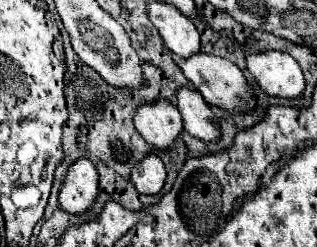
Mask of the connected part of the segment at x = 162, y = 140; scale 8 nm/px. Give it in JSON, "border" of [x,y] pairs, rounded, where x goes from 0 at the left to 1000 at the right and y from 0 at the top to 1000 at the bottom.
{"border":[[[530,405],[442,429],[423,462],[423,510],[442,551],[498,607],[536,607],[536,591],[580,534],[574,470],[562,437]]]}

